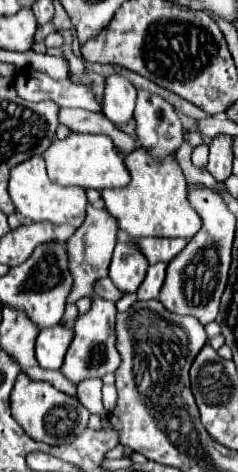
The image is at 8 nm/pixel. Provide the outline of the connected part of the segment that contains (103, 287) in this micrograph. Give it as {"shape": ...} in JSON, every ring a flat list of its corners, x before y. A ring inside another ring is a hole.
{"shape":[[100,278,100,280,96,280,94,294,96,294,96,296,102,296,102,298,108,298,108,300,112,300,112,302,116,302,116,300,122,296,122,294,116,290,116,286,112,284,110,278]]}

